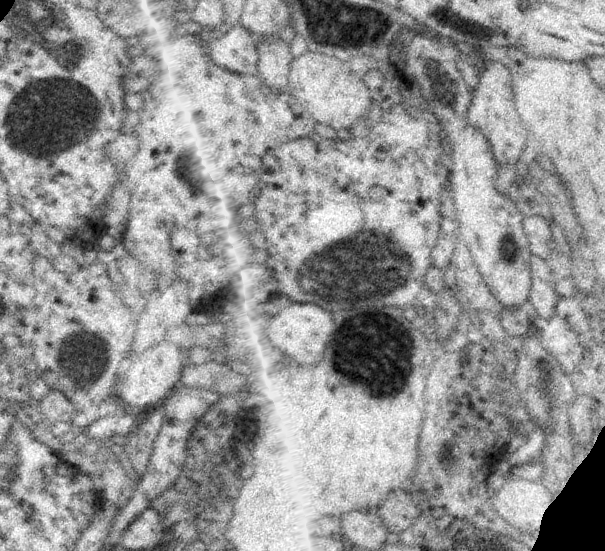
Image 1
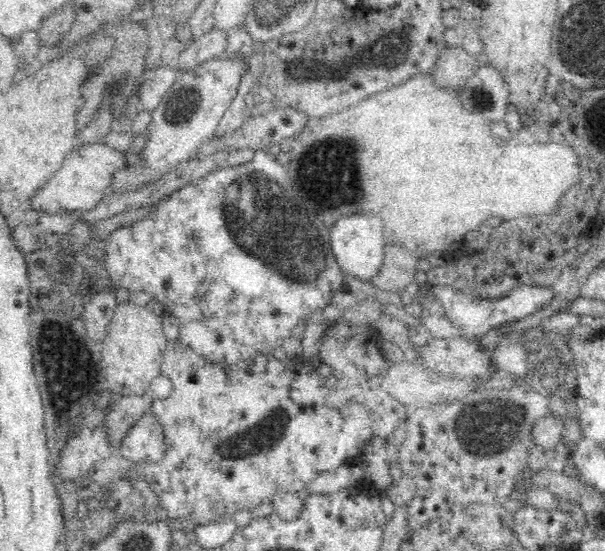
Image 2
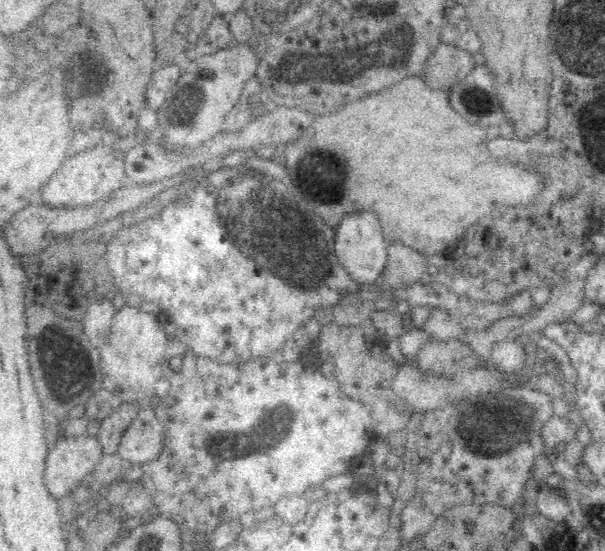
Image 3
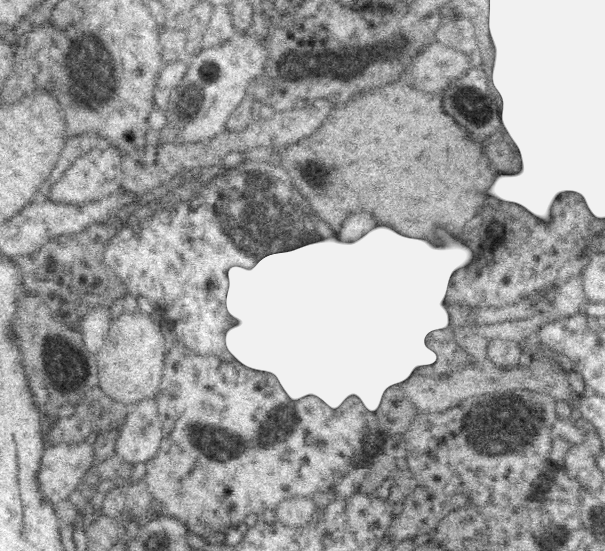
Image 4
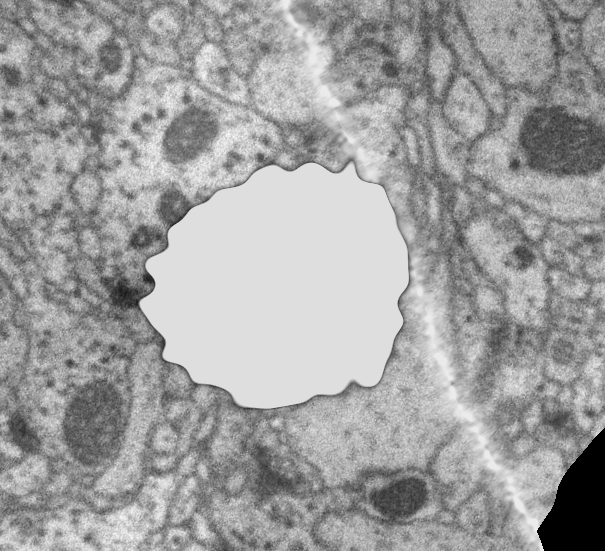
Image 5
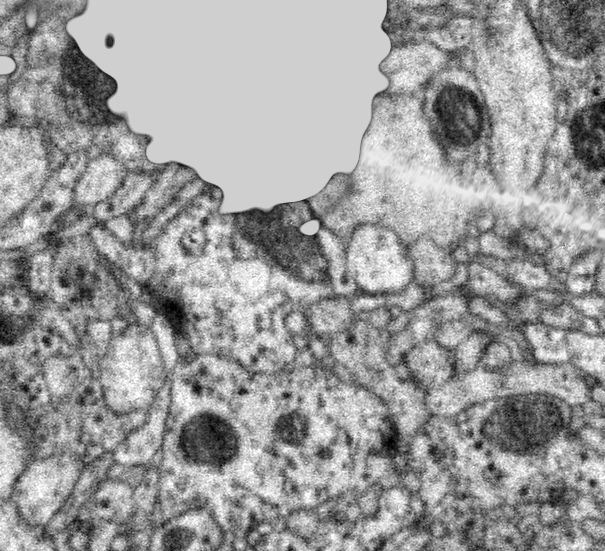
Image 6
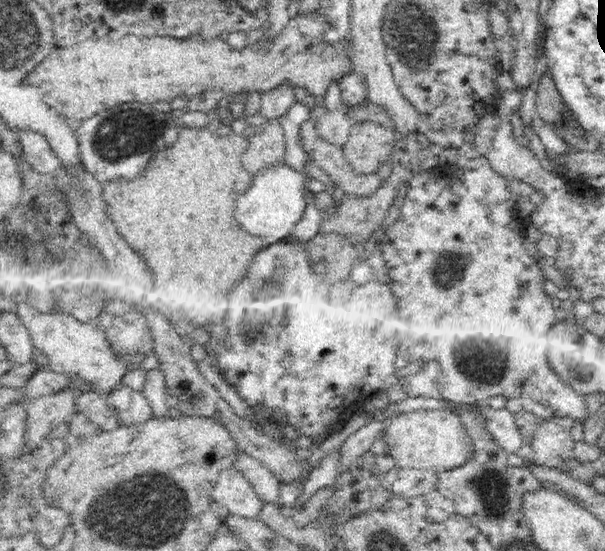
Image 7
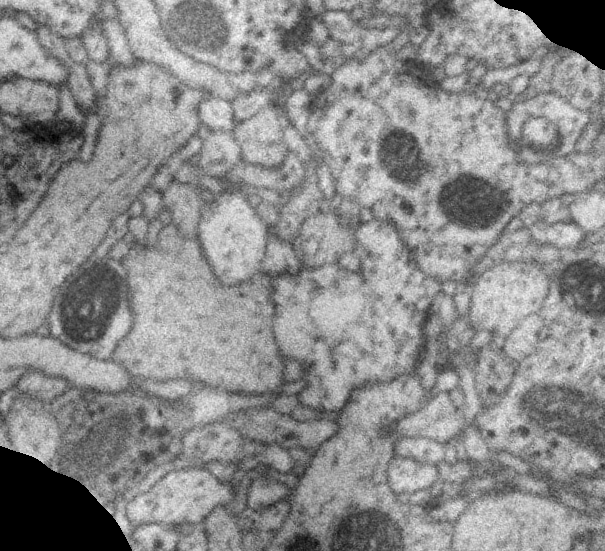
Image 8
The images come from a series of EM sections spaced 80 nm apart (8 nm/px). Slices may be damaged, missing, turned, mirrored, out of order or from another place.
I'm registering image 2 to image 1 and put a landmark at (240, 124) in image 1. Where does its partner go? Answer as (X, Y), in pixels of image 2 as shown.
(208, 401)

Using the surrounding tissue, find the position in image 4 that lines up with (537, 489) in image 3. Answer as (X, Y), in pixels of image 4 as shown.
(537, 489)

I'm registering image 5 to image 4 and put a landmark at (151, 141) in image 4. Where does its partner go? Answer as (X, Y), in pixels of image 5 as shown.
(479, 176)

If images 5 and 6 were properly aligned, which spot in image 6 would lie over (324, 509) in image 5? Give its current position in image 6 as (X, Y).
(500, 177)

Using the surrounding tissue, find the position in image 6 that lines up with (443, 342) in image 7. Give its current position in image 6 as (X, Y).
(221, 402)

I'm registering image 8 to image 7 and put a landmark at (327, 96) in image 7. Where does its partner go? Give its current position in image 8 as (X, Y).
(193, 131)

